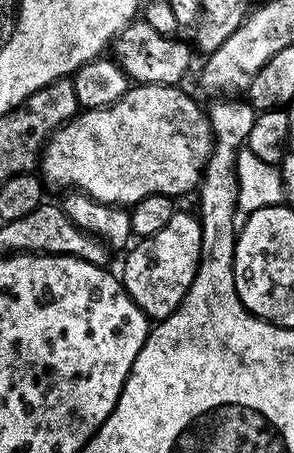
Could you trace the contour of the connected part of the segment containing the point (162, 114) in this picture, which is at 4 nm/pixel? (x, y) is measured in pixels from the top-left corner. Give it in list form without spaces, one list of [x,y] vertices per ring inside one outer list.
[[[136,84],[129,87],[126,94],[122,94],[122,98],[118,98],[118,102],[114,102],[108,108],[99,108],[98,110],[83,110],[77,112],[70,122],[66,122],[57,132],[53,132],[52,137],[45,144],[43,152],[40,153],[40,162],[38,165],[39,175],[42,177],[43,183],[49,189],[60,187],[63,190],[75,190],[84,192],[90,198],[94,198],[103,204],[115,204],[117,206],[131,206],[139,202],[142,198],[153,196],[154,194],[162,194],[179,198],[183,192],[188,192],[197,187],[200,183],[201,176],[204,175],[204,167],[212,153],[212,127],[208,121],[208,113],[202,107],[199,108],[186,93],[183,87],[174,84]]]

